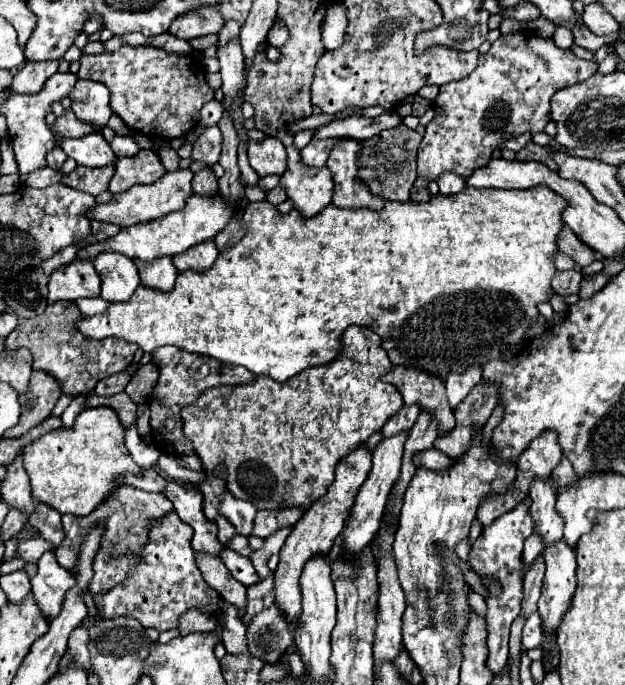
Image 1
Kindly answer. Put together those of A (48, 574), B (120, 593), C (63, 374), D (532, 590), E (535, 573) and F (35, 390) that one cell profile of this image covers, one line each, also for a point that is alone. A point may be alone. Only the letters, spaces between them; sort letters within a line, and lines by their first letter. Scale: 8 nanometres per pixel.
A
B
C
D E
F

